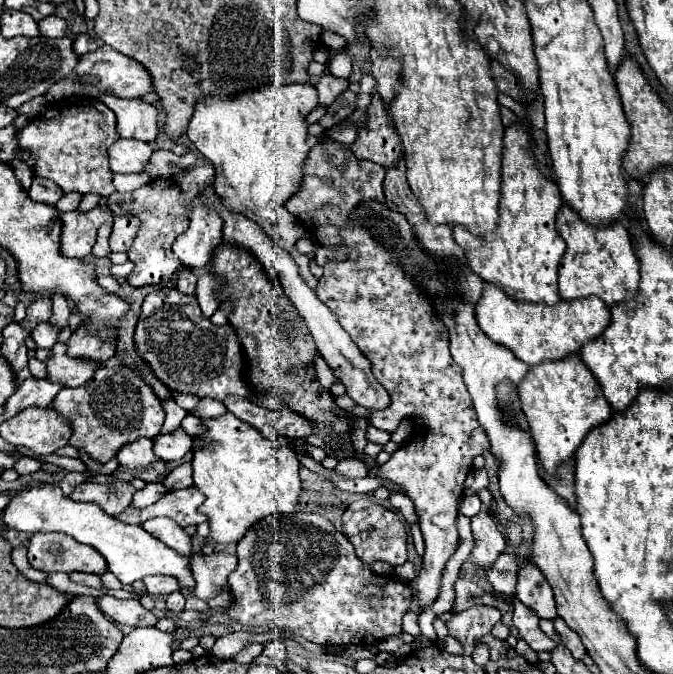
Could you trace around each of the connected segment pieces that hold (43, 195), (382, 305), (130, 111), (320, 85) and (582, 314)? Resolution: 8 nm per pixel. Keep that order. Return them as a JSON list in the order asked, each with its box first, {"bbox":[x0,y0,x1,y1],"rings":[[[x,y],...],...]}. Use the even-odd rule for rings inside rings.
[{"bbox":[28,176,64,205],"rings":[[[33,176],[32,185],[28,192],[32,200],[53,205],[64,195],[53,181],[38,176]]]},{"bbox":[315,222,489,610],"rings":[[[349,222],[341,234],[347,246],[359,250],[359,258],[345,262],[329,260],[323,266],[325,274],[323,278],[319,278],[315,294],[323,304],[333,310],[341,326],[359,346],[359,350],[371,360],[373,376],[390,394],[389,407],[370,412],[370,425],[392,433],[403,419],[413,418],[417,428],[421,428],[421,434],[415,434],[411,444],[403,444],[395,454],[391,454],[391,460],[379,468],[379,476],[401,486],[403,492],[413,500],[415,512],[419,516],[419,526],[425,538],[425,556],[415,584],[415,604],[419,606],[419,610],[423,610],[433,604],[441,594],[445,562],[455,554],[459,544],[457,506],[463,494],[463,482],[473,468],[473,458],[489,450],[489,440],[485,430],[477,422],[473,402],[461,378],[461,368],[453,362],[449,354],[447,328],[443,326],[443,322],[433,318],[433,314],[429,314],[429,302],[425,302],[425,296],[417,290],[417,286],[413,286],[413,282],[403,276],[403,270],[397,266],[397,262],[393,262],[393,258],[389,258],[389,254],[385,254],[381,246],[377,246],[377,242],[373,242],[367,230],[361,230],[359,226],[353,226],[353,222]]]},{"bbox":[97,92,159,142],"rings":[[[101,92],[97,100],[105,102],[117,116],[117,132],[121,138],[151,142],[157,136],[159,110],[141,98],[121,98],[111,92]]]},{"bbox":[315,74,347,108],"rings":[[[325,74],[319,78],[319,82],[315,84],[317,92],[319,92],[319,106],[327,108],[343,90],[347,90],[347,80],[343,78],[335,78],[331,74]]]},{"bbox":[475,284,611,366],"rings":[[[485,284],[485,294],[475,306],[475,318],[495,344],[509,348],[525,364],[537,366],[545,360],[565,360],[577,354],[587,342],[599,338],[611,322],[611,312],[597,298],[581,298],[581,302],[561,300],[557,306],[523,304],[511,300],[501,288]]]}]

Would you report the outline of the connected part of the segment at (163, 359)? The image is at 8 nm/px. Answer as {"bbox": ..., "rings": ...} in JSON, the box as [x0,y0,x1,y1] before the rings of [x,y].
{"bbox":[135,286,257,402],"rings":[[[167,286],[147,294],[135,328],[135,350],[171,390],[195,394],[199,398],[215,398],[219,402],[227,396],[245,400],[257,396],[247,380],[247,360],[237,330],[231,324],[215,326],[205,318],[193,294],[183,294]]]}

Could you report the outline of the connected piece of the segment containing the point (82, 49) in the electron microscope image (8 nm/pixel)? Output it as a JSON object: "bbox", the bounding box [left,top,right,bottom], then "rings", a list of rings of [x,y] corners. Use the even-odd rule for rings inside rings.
{"bbox":[73,34,99,56],"rings":[[[79,34],[79,36],[75,38],[75,42],[73,42],[73,50],[75,50],[75,54],[79,54],[79,56],[83,56],[83,54],[87,54],[87,52],[91,52],[91,50],[97,50],[97,48],[99,48],[97,40],[91,38],[89,34]]]}

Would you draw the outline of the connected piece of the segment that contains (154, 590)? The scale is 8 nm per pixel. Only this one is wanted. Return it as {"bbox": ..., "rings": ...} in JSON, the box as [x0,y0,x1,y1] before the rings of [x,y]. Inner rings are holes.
{"bbox":[141,576,179,596],"rings":[[[145,576],[141,580],[145,584],[147,594],[155,596],[169,596],[171,592],[179,590],[179,580],[173,576]]]}

